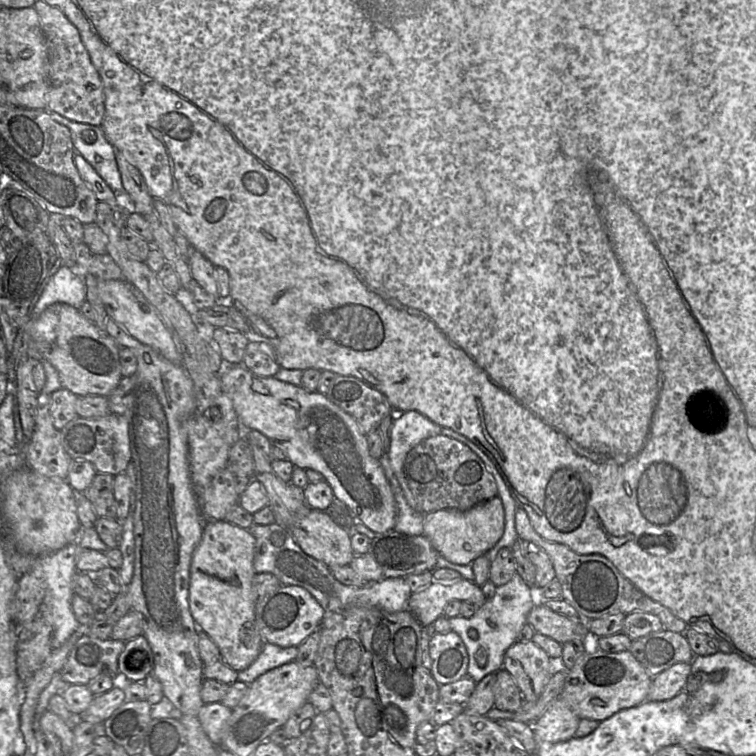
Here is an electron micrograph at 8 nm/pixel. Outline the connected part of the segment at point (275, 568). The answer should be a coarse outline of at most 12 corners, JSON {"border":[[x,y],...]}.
{"border":[[277,523],[247,529],[253,567],[305,588],[325,613],[352,606],[394,613],[412,594],[403,577],[340,583]]}

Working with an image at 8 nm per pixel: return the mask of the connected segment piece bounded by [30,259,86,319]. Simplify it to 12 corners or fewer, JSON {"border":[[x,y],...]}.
{"border":[[57,261],[30,312],[36,318],[54,303],[80,308],[85,284],[75,266]]}

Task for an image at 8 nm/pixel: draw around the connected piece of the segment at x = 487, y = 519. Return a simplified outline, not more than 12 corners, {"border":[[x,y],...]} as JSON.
{"border":[[495,496],[466,511],[426,513],[423,535],[471,565],[503,535]]}

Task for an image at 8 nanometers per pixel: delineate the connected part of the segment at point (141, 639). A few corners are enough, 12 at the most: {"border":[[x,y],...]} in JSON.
{"border":[[143,634],[125,642],[118,671],[127,682],[144,682],[153,652]]}

